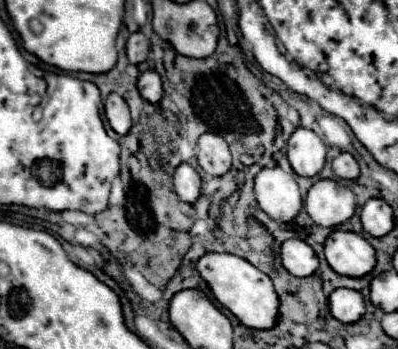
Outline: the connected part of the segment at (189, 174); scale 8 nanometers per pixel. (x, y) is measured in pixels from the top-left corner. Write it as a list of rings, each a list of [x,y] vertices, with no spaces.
[[[182,163],[176,169],[176,173],[174,173],[174,191],[186,203],[194,203],[200,197],[200,175],[188,163]]]

